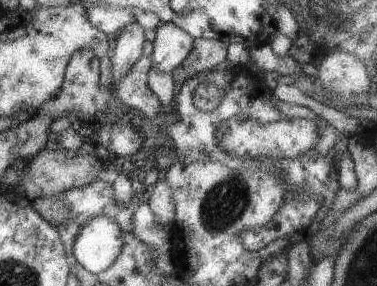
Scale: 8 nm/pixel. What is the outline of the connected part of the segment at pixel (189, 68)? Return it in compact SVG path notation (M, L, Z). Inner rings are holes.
M195 39L190 54L172 72L176 87L200 71L211 71L224 65L227 61L227 46L219 40Z

